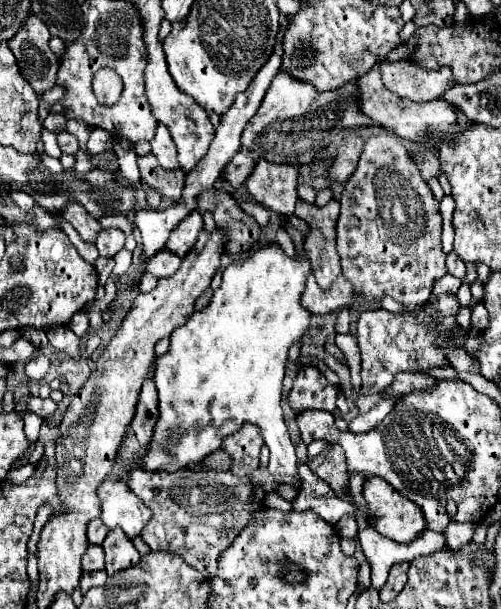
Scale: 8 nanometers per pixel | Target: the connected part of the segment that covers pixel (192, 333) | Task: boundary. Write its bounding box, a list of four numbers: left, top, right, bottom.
[120,244,310,482]

